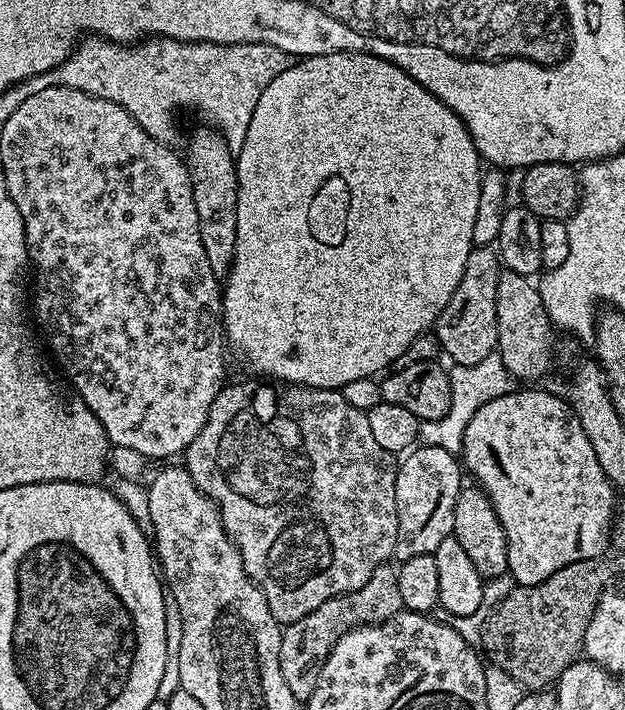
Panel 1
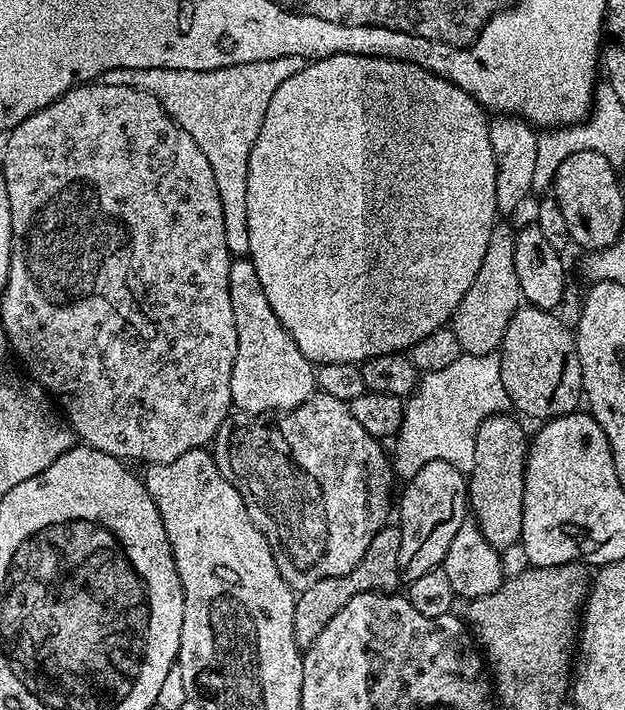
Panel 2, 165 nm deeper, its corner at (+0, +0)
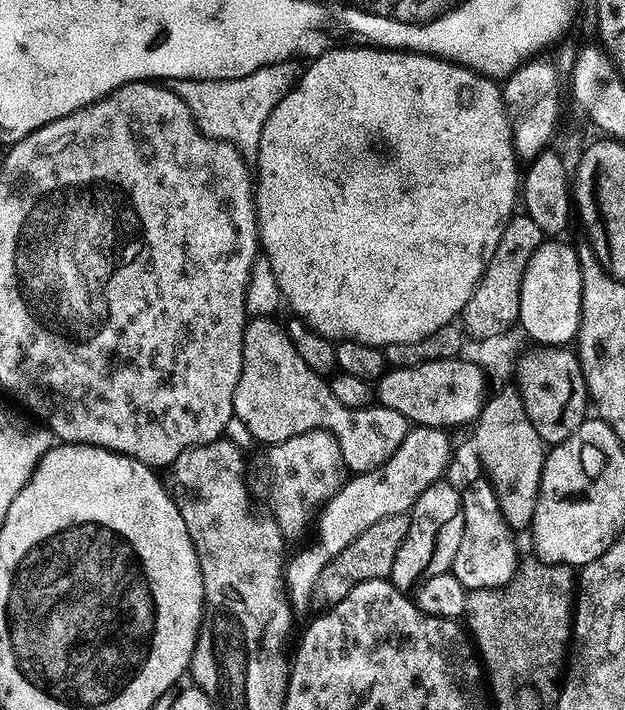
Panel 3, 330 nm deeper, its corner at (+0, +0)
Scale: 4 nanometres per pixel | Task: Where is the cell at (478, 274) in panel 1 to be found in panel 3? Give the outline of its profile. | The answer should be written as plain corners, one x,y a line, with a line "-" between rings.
527,214
513,215
498,238
498,246
474,290
470,302
466,302
462,313
462,327
469,337
484,339
510,330
519,321
519,298
522,291
522,278
529,265
531,255
546,240
542,230

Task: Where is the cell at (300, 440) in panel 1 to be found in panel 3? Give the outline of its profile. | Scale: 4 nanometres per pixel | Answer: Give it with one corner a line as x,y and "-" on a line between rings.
323,429
306,434
298,434
281,444
271,445
267,449
268,457
264,460
264,500
268,503
267,511
276,520
276,525
285,537
300,536
304,527
313,523
322,505
336,493
342,483
342,457
338,442

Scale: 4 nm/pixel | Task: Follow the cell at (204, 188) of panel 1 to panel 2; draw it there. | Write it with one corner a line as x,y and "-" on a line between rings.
233,259
228,285
230,286
230,310
234,310
234,326
238,330
238,354
234,358
234,370
230,378
233,405
239,411
248,413
249,416
293,412
317,391
316,368
311,360
305,358
302,350
298,350
294,338
290,338
282,322
278,322
278,316
270,306
270,298
266,298
266,290
262,290
258,270
252,265
251,259

